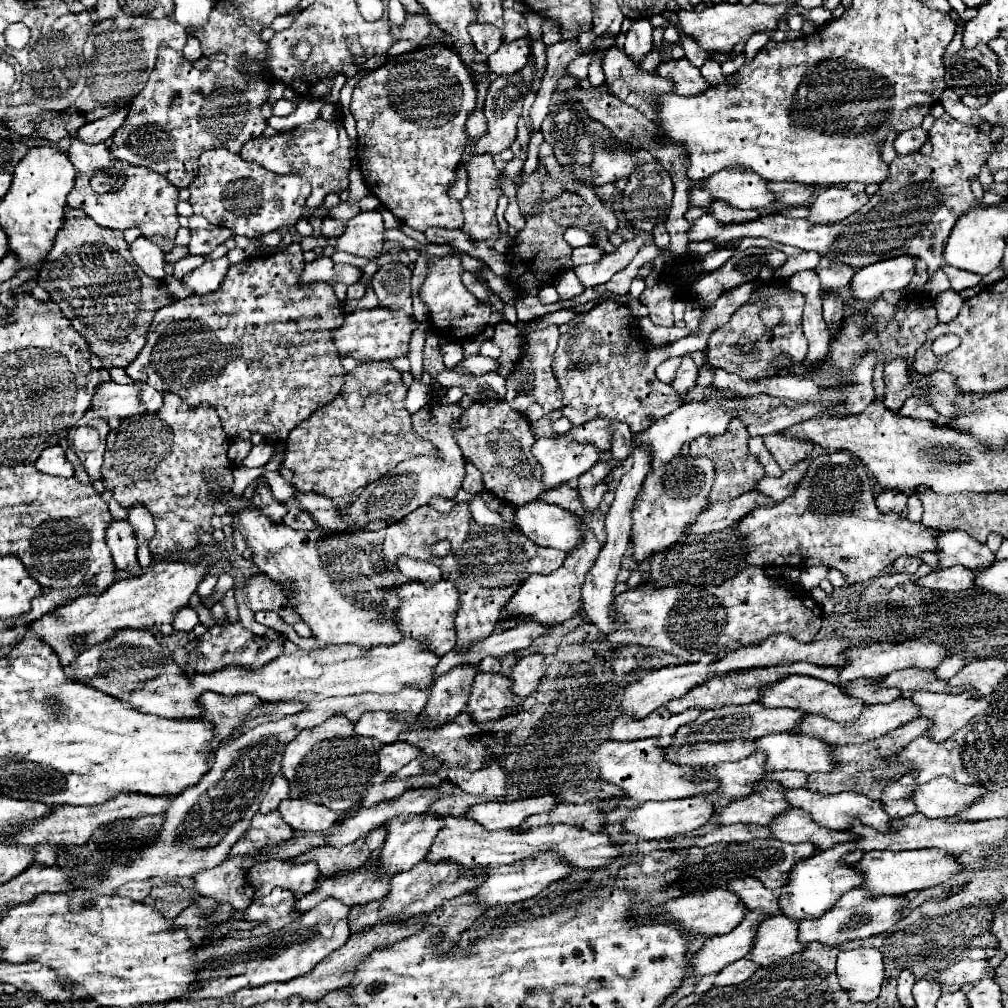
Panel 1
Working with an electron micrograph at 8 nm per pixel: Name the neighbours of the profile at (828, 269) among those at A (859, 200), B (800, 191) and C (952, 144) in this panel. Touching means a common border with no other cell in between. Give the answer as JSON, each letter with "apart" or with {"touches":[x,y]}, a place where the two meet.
{"A":"apart","B":"apart","C":{"touches":[839,262]}}

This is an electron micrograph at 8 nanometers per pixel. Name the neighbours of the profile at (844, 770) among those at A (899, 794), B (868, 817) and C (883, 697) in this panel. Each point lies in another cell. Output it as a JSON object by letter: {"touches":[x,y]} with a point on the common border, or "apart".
{"A":{"touches":[892,782]},"B":{"touches":[843,791]},"C":"apart"}

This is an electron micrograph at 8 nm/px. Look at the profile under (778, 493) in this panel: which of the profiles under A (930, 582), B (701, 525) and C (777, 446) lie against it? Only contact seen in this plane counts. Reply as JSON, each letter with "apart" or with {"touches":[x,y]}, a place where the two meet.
{"A":"apart","B":{"touches":[764,495]},"C":{"touches":[795,463]}}

